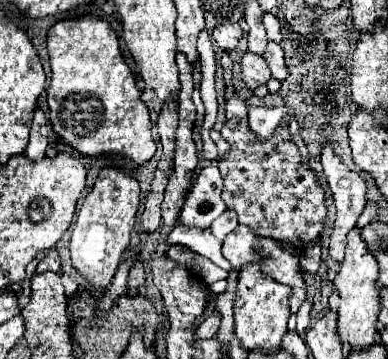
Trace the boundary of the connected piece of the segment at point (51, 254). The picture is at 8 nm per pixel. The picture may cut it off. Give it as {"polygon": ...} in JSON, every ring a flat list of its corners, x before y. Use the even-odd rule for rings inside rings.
{"polygon":[[50,249,46,257,38,263,36,273,46,273,46,271,60,271,60,255,56,249]]}

